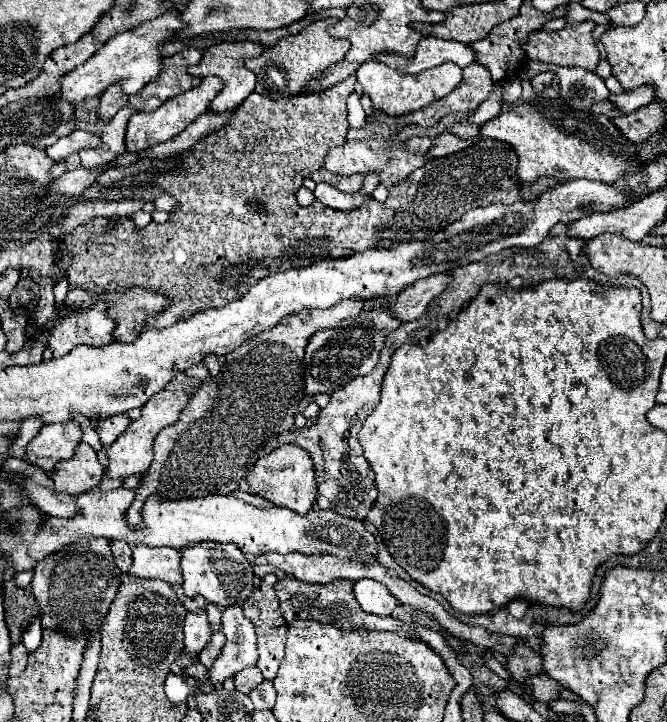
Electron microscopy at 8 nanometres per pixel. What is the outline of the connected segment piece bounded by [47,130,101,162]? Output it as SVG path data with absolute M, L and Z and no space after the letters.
M75 130L69 136L63 136L53 146L49 146L47 148L47 156L53 158L55 162L59 162L59 160L65 160L67 156L83 150L83 148L97 148L99 144L101 144L101 138L97 134Z

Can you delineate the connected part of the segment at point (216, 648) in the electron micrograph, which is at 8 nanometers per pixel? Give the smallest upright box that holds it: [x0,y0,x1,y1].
[199,632,225,670]

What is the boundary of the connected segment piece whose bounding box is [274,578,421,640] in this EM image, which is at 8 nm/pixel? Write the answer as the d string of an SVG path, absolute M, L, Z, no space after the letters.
M281 578L274 588L277 598L279 598L280 610L287 623L291 623L293 620L315 620L315 622L331 624L331 626L337 626L343 630L387 630L387 632L399 634L409 640L421 640L415 634L413 626L409 626L393 616L381 618L381 616L371 616L371 614L363 612L363 608L359 608L359 604L355 604L355 596L351 592L353 582L341 580L335 584L307 584L307 582L295 580L295 578Z

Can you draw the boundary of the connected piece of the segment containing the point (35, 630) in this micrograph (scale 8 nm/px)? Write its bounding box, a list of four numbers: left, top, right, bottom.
[21,620,41,652]

